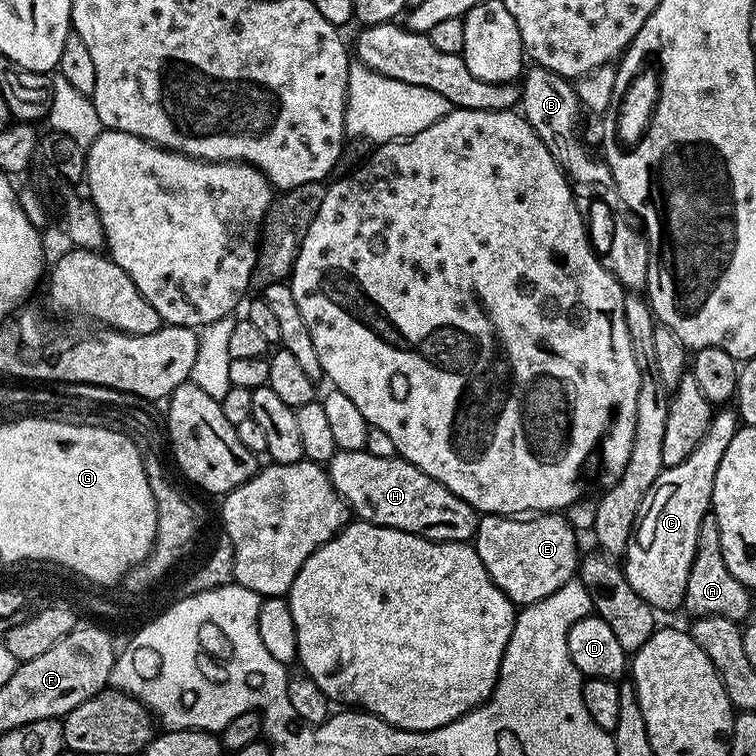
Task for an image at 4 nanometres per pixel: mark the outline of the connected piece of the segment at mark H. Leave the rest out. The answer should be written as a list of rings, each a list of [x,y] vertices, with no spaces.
[[[336,451],[326,465],[326,471],[334,490],[348,503],[349,509],[359,519],[367,520],[369,524],[381,524],[394,530],[412,532],[416,536],[425,536],[427,540],[442,540],[445,542],[468,542],[475,537],[478,513],[470,506],[470,502],[462,502],[458,494],[446,490],[442,482],[430,478],[418,466],[414,466],[399,455],[390,458],[378,458],[378,454],[362,452]]]

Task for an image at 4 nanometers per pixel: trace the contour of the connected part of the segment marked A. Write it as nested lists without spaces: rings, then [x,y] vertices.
[[[710,510],[702,518],[702,526],[698,530],[698,546],[690,566],[690,582],[686,582],[683,611],[688,611],[692,618],[721,616],[744,622],[751,617],[748,615],[752,612],[752,596],[753,593],[738,582],[734,574],[730,574],[730,566],[726,566],[726,558],[722,558],[722,534],[718,530],[718,518]]]

